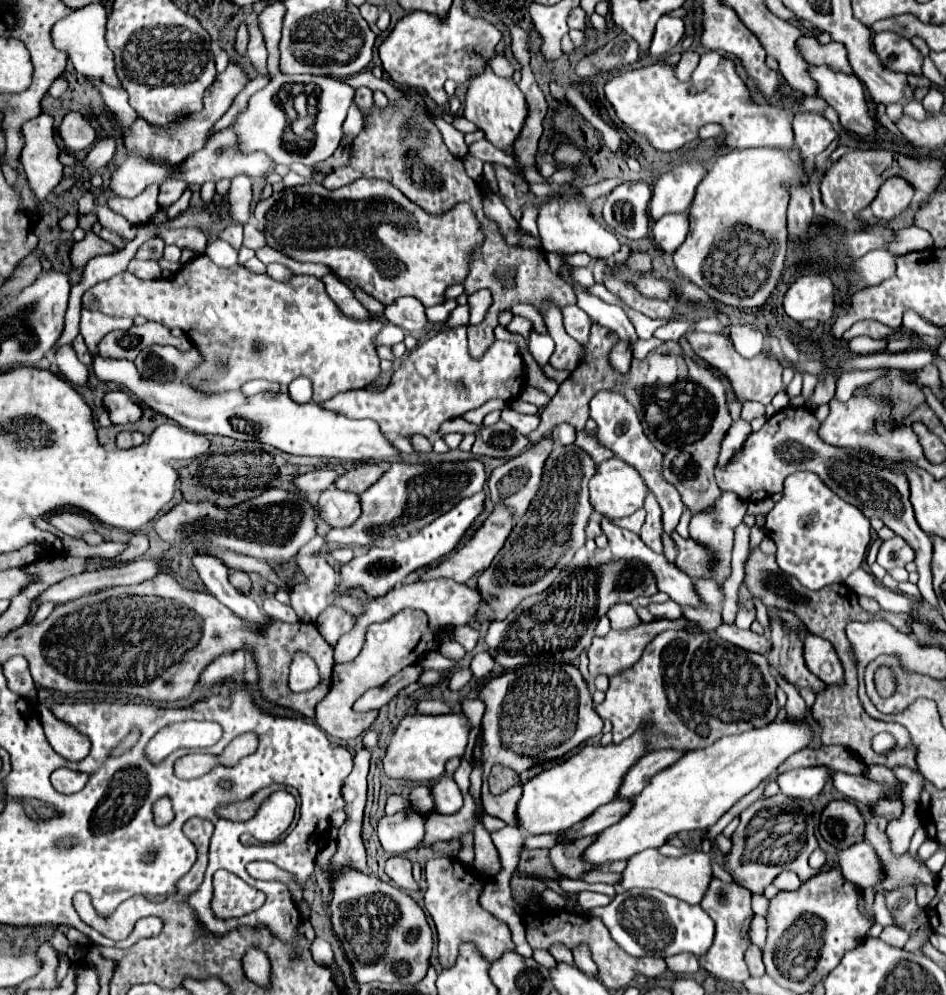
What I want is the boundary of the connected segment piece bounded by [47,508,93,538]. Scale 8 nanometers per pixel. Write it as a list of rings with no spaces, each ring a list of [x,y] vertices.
[[[67,508],[65,512],[57,512],[57,516],[49,516],[47,522],[73,538],[81,538],[85,532],[93,530],[93,524],[89,522],[89,518],[81,516],[81,512],[69,512]]]

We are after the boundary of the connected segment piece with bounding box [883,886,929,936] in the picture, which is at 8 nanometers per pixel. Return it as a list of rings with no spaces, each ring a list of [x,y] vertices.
[[[901,886],[891,892],[883,890],[883,896],[885,896],[885,904],[887,904],[893,920],[897,920],[895,926],[903,928],[909,936],[919,932],[921,926],[929,924],[925,910],[919,908],[915,902],[915,888],[913,886]]]

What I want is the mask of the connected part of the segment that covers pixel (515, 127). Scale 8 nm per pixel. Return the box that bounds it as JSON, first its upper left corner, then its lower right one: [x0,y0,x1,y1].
[463,68,527,156]

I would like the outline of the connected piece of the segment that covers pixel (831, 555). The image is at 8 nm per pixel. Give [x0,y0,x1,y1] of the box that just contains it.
[765,472,871,590]

